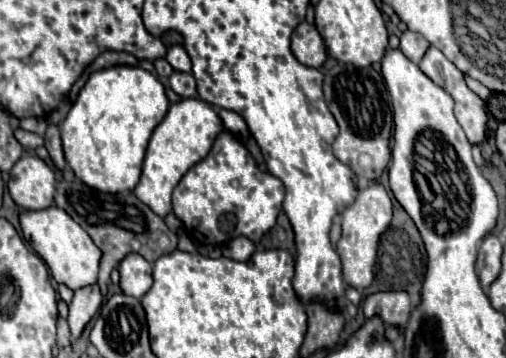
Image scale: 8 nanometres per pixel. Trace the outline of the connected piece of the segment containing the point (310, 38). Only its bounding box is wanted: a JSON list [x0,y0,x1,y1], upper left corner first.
[290,21,328,69]

